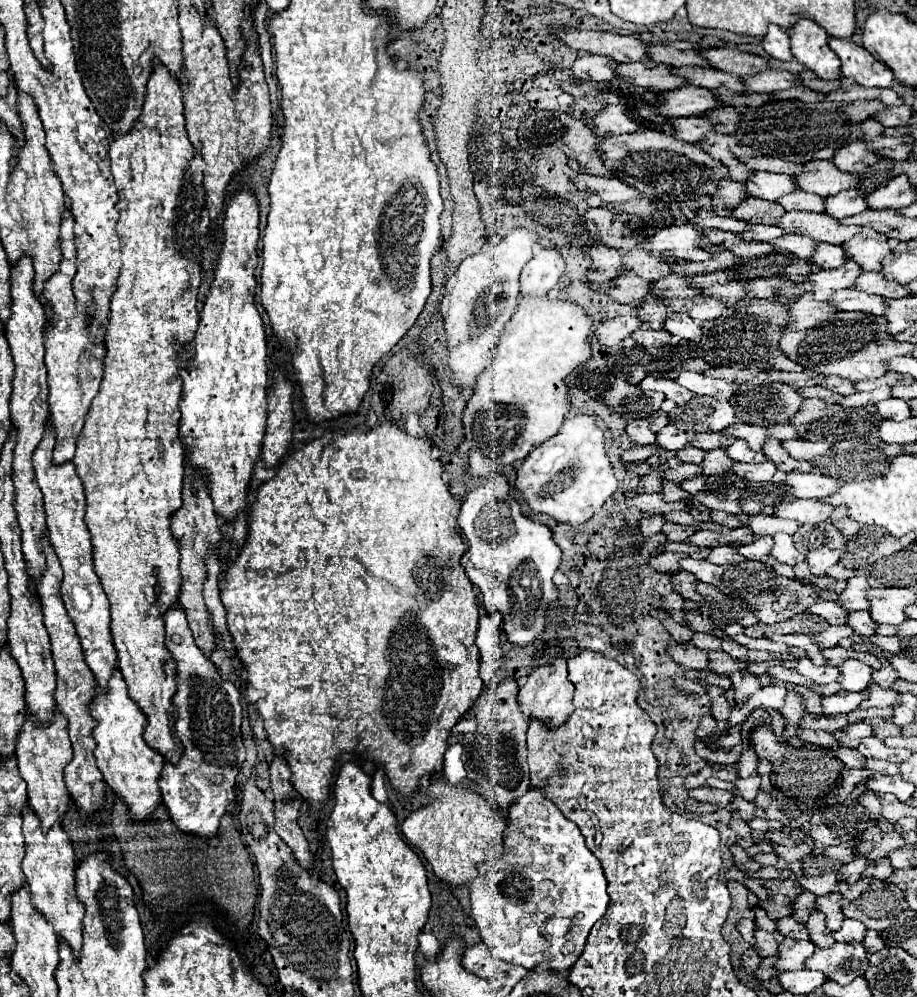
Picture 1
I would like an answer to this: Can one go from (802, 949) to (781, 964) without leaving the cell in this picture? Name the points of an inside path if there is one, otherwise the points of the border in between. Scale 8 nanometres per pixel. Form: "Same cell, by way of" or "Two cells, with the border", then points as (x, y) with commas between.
Same cell, by way of (793, 962)

